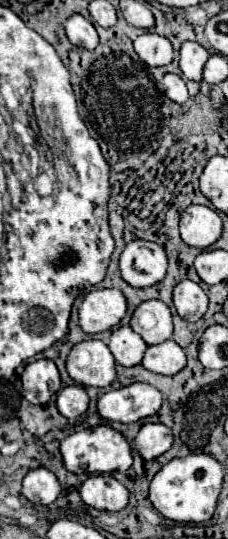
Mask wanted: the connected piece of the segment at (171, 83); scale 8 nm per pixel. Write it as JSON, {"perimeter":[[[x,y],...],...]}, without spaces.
{"perimeter":[[[165,73],[163,77],[163,93],[175,101],[175,103],[185,103],[189,99],[189,93],[187,93],[187,85],[183,83],[183,79],[175,73]]]}

